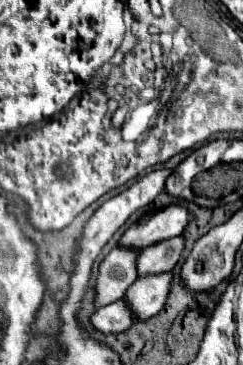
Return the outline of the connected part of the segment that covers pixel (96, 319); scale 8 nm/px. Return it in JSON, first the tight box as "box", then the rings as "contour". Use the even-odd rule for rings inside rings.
{"box":[91,299,135,333],"contour":[[[123,299],[99,309],[95,315],[91,315],[91,325],[99,333],[123,333],[133,323],[135,323],[135,317],[131,315],[131,311]]]}

